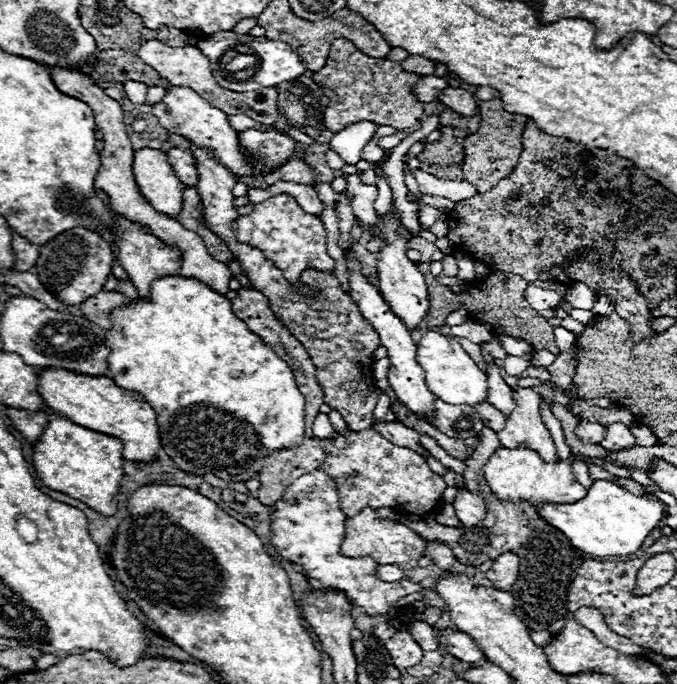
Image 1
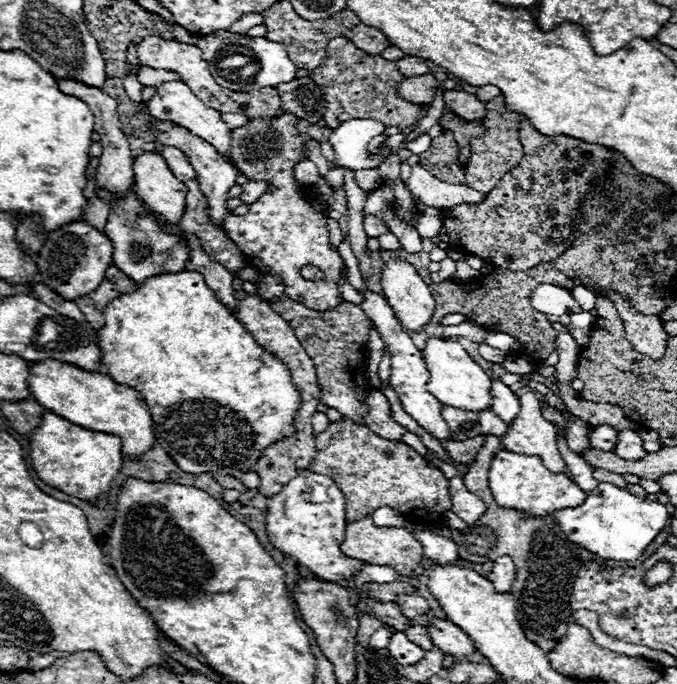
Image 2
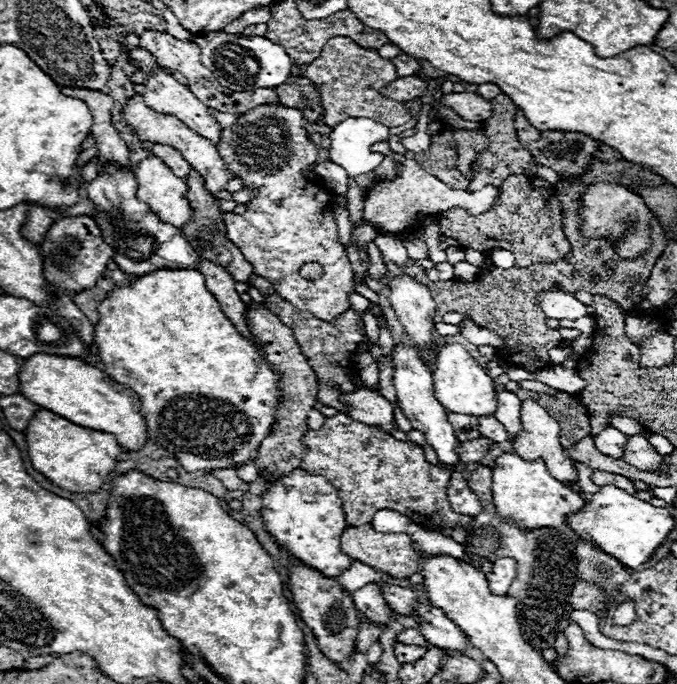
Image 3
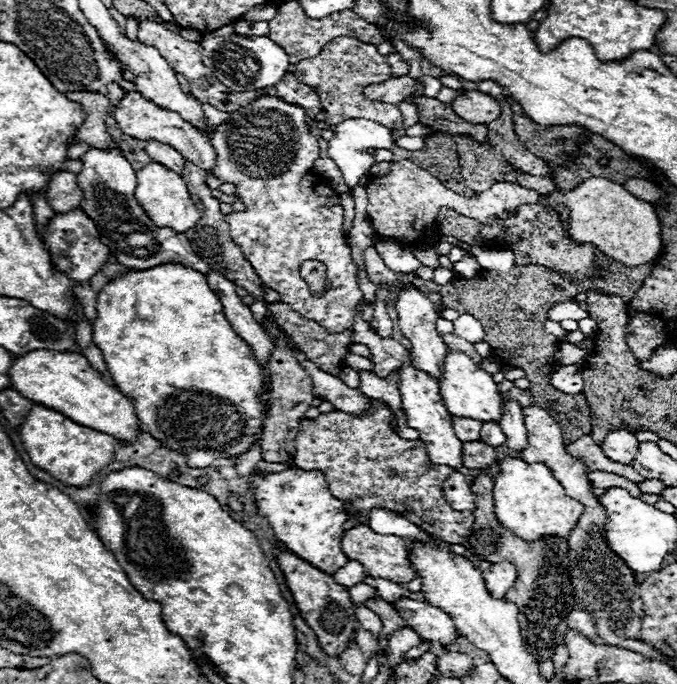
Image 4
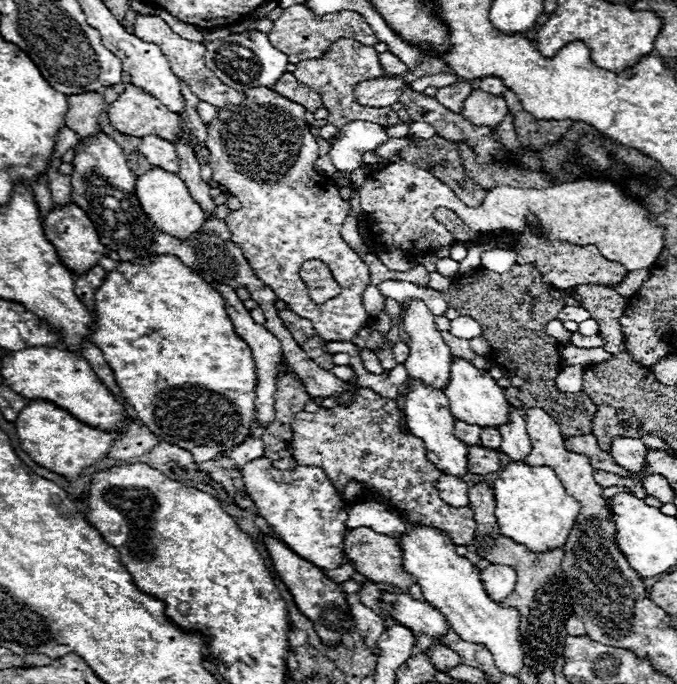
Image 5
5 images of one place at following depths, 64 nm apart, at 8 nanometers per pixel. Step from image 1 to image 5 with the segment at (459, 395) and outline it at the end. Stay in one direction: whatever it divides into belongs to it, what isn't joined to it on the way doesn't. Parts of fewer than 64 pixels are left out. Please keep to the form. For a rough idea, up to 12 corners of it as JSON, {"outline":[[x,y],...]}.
{"outline":[[452,358],[444,394],[458,420],[502,426],[504,390],[470,360]]}

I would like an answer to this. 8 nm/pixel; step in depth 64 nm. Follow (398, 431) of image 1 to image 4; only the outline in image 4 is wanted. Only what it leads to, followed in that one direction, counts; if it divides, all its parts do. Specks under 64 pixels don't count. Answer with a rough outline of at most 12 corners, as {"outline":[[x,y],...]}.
{"outline":[[296,356],[314,380],[314,394],[346,414],[366,414],[372,400],[340,378]]}

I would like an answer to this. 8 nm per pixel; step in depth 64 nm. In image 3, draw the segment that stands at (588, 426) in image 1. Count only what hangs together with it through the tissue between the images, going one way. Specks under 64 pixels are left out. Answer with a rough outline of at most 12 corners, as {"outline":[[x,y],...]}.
{"outline":[[606,426],[594,436],[594,446],[620,458],[626,434]]}

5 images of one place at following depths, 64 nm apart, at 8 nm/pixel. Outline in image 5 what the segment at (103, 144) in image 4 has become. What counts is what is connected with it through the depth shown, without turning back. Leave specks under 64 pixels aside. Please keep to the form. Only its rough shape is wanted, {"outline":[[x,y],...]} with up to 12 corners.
{"outline":[[98,92],[68,96],[66,124],[80,140],[94,138],[106,108]]}

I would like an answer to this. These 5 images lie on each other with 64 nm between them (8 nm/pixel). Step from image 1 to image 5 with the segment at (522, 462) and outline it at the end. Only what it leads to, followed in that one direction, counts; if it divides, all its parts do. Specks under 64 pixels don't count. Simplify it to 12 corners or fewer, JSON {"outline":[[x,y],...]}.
{"outline":[[508,462],[492,488],[506,536],[564,546],[580,512],[548,466]]}

